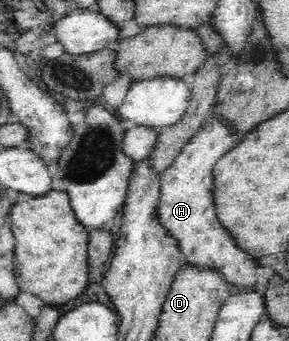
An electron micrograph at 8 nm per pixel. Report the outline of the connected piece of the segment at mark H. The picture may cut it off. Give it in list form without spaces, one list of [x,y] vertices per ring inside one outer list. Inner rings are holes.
[[[211,115],[186,142],[173,164],[162,171],[162,194],[157,210],[160,223],[176,238],[185,262],[217,268],[228,280],[229,286],[252,289],[257,286],[257,259],[240,248],[233,234],[220,223],[214,195],[214,168],[224,153],[240,144],[241,137],[235,126],[223,116]]]

